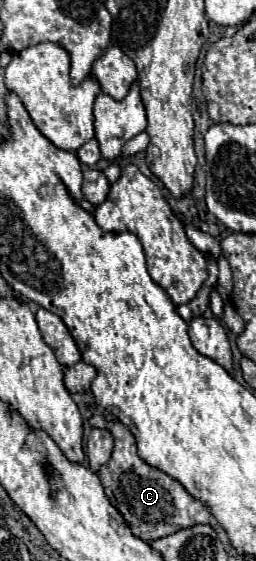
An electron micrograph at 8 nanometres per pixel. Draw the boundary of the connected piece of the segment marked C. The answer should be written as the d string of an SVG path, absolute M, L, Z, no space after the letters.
M102 415L92 417L90 425L106 427L114 435L112 457L106 465L100 467L98 475L108 499L112 501L112 505L116 505L116 509L120 509L120 513L124 513L124 519L128 521L128 525L132 525L132 531L140 539L152 541L176 533L184 527L212 521L212 515L208 513L208 507L204 503L196 501L176 479L168 477L166 473L150 467L146 461L140 459L136 439L128 427L124 427L120 421L104 419Z

